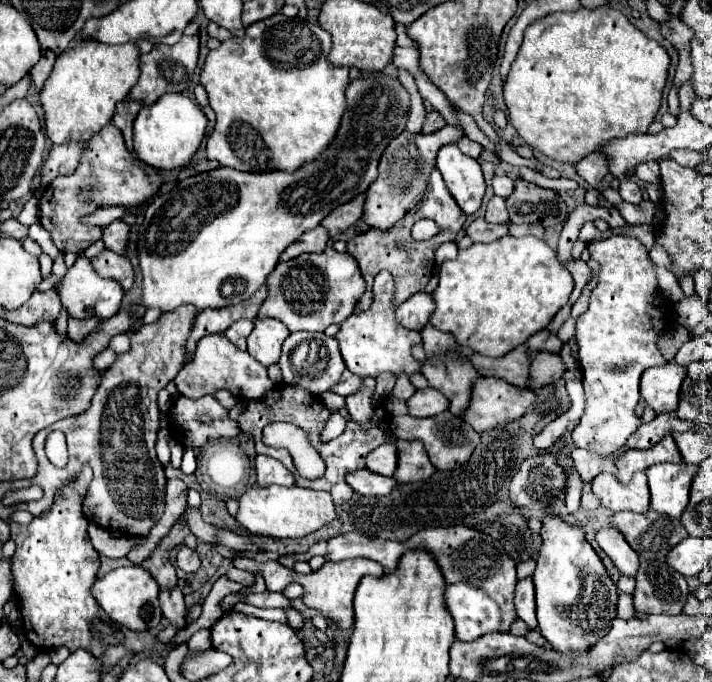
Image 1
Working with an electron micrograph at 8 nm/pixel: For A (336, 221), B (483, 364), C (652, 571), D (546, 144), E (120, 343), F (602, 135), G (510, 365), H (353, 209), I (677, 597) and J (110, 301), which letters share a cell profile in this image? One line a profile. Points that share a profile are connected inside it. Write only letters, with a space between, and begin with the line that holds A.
A H
B G
C I
D F
E
J

